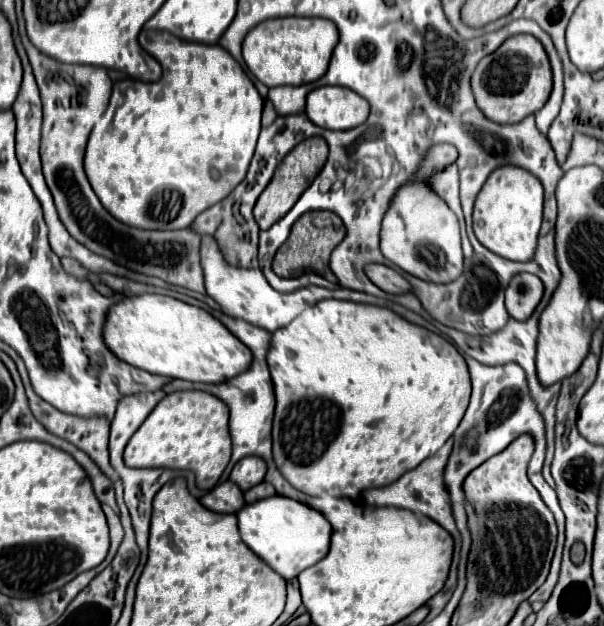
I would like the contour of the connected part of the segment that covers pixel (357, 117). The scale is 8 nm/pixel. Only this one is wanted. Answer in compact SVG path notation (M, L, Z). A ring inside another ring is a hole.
M320 86L308 94L306 116L326 130L350 130L368 118L368 102L342 86Z

